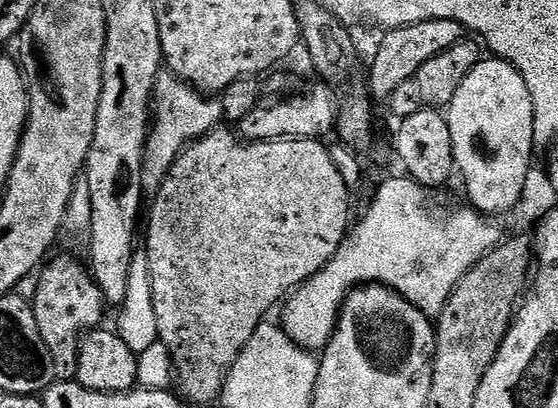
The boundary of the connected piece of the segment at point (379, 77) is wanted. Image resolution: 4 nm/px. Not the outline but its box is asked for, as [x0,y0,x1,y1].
[368,20,464,102]

